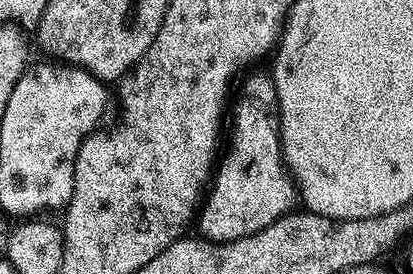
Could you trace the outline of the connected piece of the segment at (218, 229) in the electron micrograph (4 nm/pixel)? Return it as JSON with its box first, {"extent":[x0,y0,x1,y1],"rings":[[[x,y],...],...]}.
{"extent":[196,72,296,241],"rings":[[[269,72],[249,73],[241,78],[234,122],[228,125],[230,146],[226,154],[224,149],[213,170],[208,192],[196,217],[196,225],[202,228],[201,236],[208,241],[235,241],[259,233],[295,208],[296,181],[283,156],[278,92],[273,76]]]}

